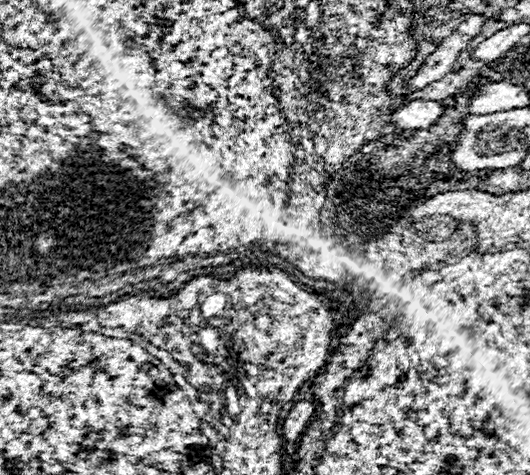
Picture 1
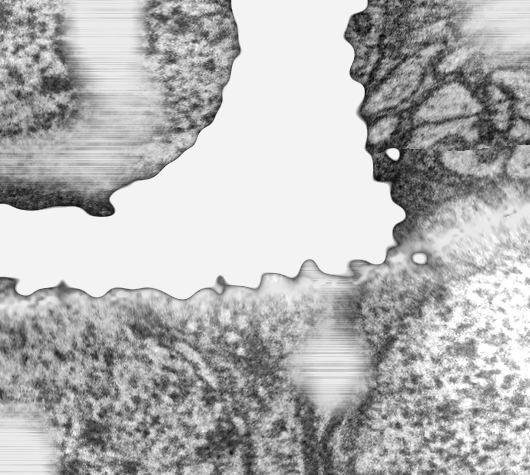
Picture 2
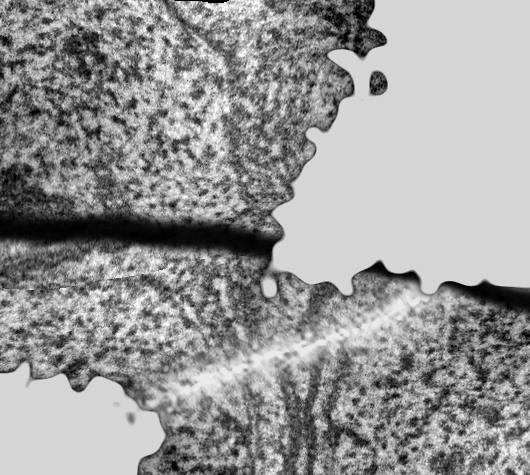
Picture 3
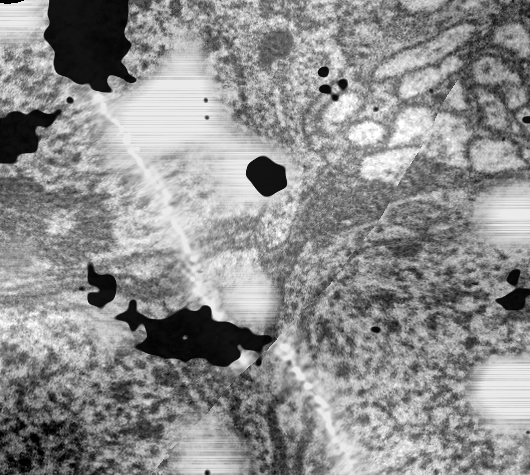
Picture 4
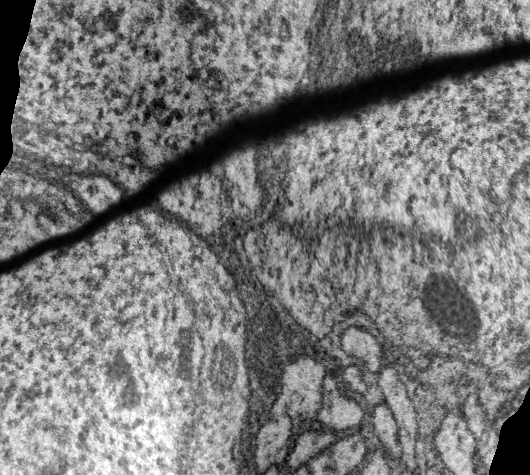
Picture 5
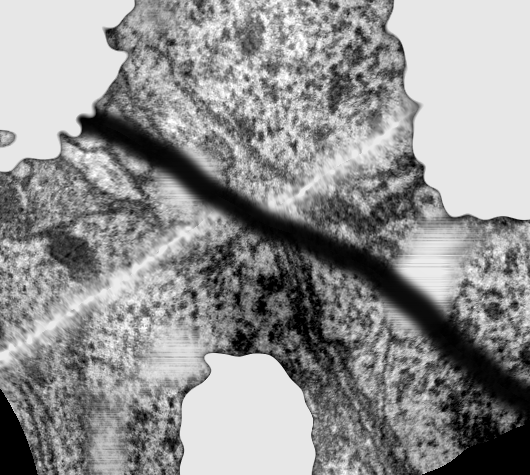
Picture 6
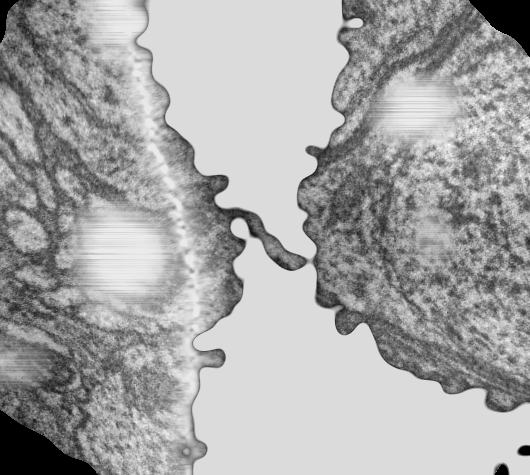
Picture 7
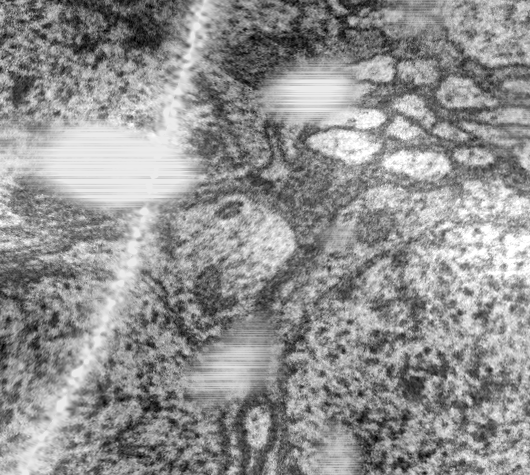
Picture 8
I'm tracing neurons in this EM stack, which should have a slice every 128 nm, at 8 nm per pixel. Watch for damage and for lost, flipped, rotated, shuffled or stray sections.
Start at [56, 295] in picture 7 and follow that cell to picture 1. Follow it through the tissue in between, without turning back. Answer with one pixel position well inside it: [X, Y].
[496, 48]

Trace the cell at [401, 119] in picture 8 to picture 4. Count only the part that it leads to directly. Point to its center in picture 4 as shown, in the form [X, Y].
[494, 114]

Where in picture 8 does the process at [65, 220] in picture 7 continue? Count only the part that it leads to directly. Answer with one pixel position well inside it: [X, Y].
[447, 132]

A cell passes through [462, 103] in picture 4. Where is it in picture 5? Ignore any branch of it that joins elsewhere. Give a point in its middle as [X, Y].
[340, 413]

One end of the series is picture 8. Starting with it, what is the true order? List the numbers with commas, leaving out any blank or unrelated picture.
8, 7, 6, 5, 4, 3, 2, 1

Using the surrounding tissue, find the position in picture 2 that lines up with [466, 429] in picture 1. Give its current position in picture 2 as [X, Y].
[506, 412]

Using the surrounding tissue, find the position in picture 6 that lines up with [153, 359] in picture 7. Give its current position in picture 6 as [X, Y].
[123, 248]

